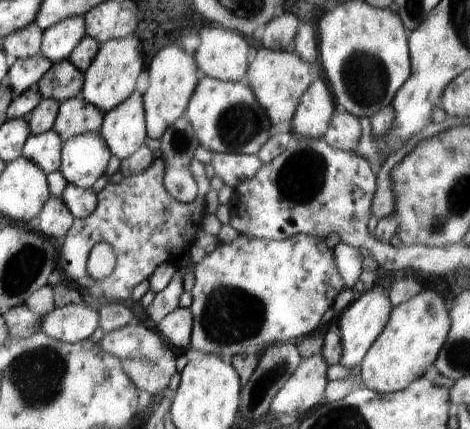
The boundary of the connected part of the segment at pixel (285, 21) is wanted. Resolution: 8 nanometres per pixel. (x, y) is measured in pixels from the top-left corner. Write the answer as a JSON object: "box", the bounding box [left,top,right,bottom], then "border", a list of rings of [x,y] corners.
{"box":[262,10,299,51],"border":[[[283,10],[264,28],[262,44],[268,50],[288,50],[294,51],[294,40],[297,34],[299,21],[290,10]]]}

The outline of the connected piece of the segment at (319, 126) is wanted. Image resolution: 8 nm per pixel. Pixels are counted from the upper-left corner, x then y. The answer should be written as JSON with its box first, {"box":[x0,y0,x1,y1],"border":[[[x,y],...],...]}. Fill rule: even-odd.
{"box":[293,79,334,138],"border":[[[320,79],[311,83],[293,117],[293,132],[308,138],[323,138],[327,134],[326,128],[331,124],[334,110],[332,96]]]}

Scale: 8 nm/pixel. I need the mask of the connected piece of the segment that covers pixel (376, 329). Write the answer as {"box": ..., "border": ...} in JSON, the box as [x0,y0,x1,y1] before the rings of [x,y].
{"box":[336,286,393,368],"border":[[[374,286],[370,290],[366,290],[346,308],[336,319],[341,330],[341,343],[343,346],[341,362],[346,368],[354,368],[358,364],[362,364],[367,356],[367,352],[375,344],[375,340],[382,334],[383,328],[390,321],[391,310],[393,306],[388,292],[384,292],[384,288]]]}

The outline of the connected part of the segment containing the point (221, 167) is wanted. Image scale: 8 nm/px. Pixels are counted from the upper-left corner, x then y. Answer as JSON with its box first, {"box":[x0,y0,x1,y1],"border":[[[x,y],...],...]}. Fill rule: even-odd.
{"box":[212,153,263,188],"border":[[[215,153],[212,165],[223,182],[234,188],[244,180],[255,176],[256,172],[263,168],[263,161],[257,154]]]}

